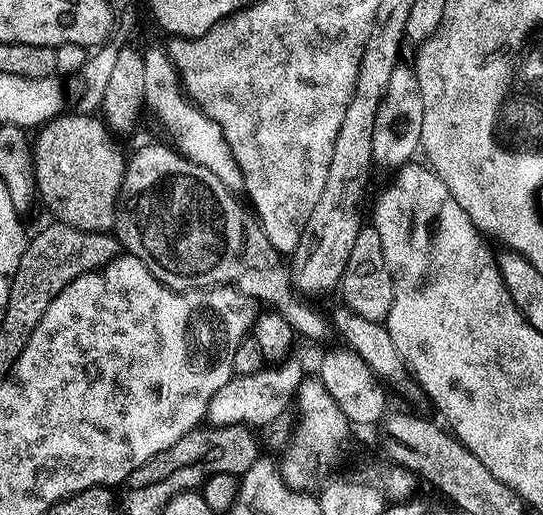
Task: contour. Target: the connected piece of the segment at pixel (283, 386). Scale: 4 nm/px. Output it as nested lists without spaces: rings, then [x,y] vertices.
[[[284,359],[274,367],[264,367],[249,375],[233,375],[229,383],[225,383],[225,387],[213,395],[209,410],[210,424],[260,427],[277,420],[290,405],[292,408],[305,376],[302,363],[291,360]]]

